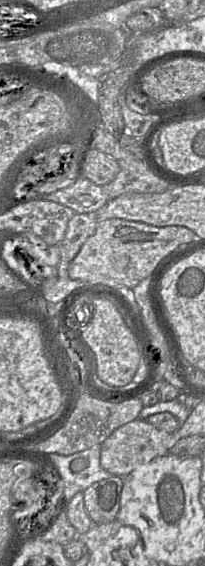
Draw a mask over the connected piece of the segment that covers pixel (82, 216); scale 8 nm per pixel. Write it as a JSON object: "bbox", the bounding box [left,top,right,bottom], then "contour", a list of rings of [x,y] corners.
{"bbox":[55,211,97,273],"contour":[[[95,211],[76,213],[69,221],[63,240],[59,243],[60,262],[55,271],[64,273],[70,262],[79,252],[81,246],[90,237],[97,226]]]}

